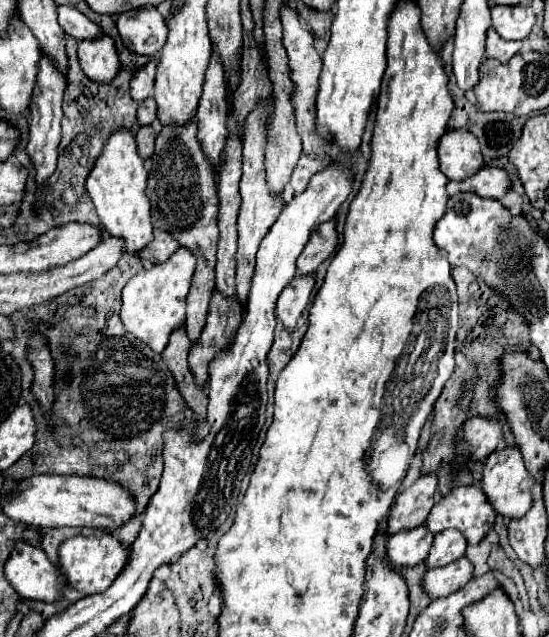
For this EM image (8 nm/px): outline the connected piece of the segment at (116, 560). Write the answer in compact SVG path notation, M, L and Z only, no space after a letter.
M106 533L102 537L76 535L76 537L66 539L58 549L58 567L60 567L62 575L66 577L68 587L76 589L82 595L104 593L110 587L110 583L116 579L116 575L124 569L126 559L128 559L128 551L110 533Z

